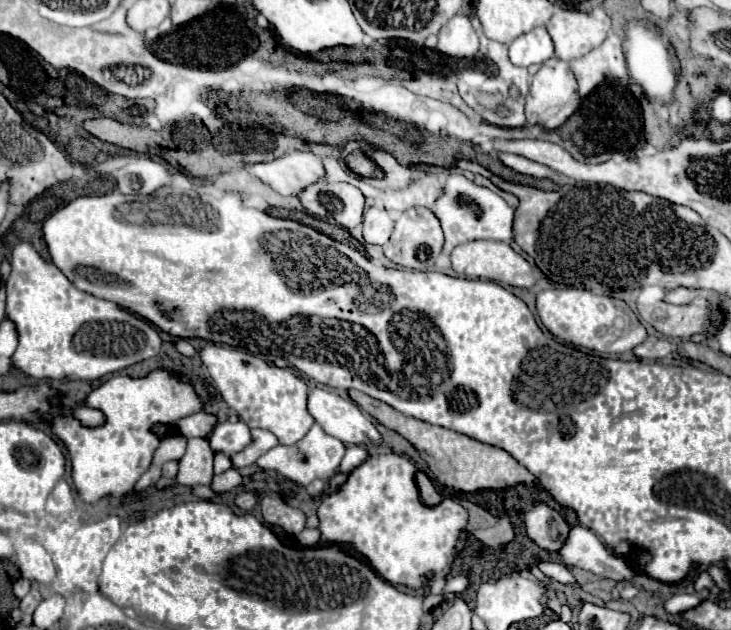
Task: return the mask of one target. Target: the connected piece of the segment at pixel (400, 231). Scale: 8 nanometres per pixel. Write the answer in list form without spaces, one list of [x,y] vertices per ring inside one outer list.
[[[417,207],[405,211],[401,219],[395,223],[389,245],[385,247],[385,255],[389,261],[393,261],[399,267],[407,267],[415,271],[431,271],[435,259],[441,253],[441,247],[443,247],[443,229],[439,219],[427,207]]]

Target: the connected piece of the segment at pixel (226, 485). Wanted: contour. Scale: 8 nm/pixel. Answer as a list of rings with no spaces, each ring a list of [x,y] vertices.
[[[229,469],[221,475],[215,475],[211,487],[217,491],[217,493],[225,493],[225,491],[233,491],[235,487],[239,487],[243,483],[243,477],[237,469]]]

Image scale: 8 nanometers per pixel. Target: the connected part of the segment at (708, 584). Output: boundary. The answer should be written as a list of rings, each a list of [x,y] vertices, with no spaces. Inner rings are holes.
[[[701,571],[695,579],[695,591],[697,593],[701,593],[703,589],[713,589],[713,585],[715,585],[715,581],[711,579],[711,575],[707,571]]]

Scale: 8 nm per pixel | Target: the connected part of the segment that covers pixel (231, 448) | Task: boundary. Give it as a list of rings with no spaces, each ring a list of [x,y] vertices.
[[[227,421],[217,425],[209,441],[213,451],[221,451],[231,457],[247,447],[247,443],[251,441],[251,435],[249,435],[249,427],[243,421],[237,421],[237,423]]]

